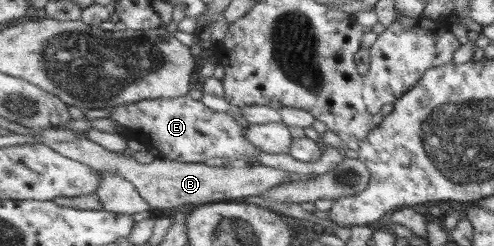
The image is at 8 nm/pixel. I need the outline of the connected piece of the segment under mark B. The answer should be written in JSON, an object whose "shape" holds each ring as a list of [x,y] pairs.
{"shape":[[[62,127],[44,128],[37,136],[42,143],[56,149],[70,159],[81,161],[101,173],[110,171],[116,175],[126,177],[132,181],[144,198],[150,202],[152,209],[175,209],[180,205],[204,205],[212,202],[240,201],[252,195],[264,194],[266,190],[296,181],[311,181],[316,179],[316,174],[298,174],[276,167],[265,166],[256,163],[254,166],[248,165],[223,165],[213,166],[212,163],[188,163],[176,161],[166,157],[157,157],[152,163],[142,163],[135,158],[134,154],[128,156],[122,152],[115,152],[97,141],[84,135],[84,132],[72,131],[72,129]]]}

